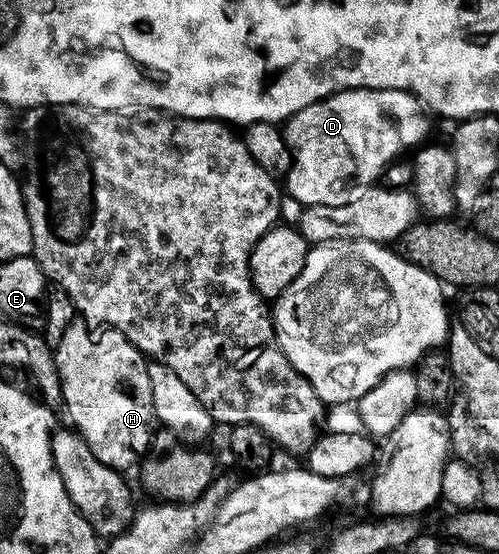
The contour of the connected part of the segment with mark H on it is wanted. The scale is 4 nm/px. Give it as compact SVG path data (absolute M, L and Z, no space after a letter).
M75 319L64 329L58 345L58 366L60 380L67 394L70 413L76 416L76 425L84 436L83 444L97 453L107 465L121 471L131 471L149 452L150 447L157 444L162 433L158 407L153 401L152 379L148 373L149 360L133 345L126 335L117 329L97 327L93 322Z

